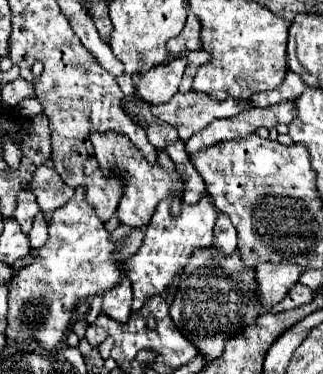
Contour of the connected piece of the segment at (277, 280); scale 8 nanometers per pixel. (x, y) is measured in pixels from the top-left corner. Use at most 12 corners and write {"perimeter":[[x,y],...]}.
{"perimeter":[[259,263],[257,279],[265,307],[279,303],[307,267]]}

